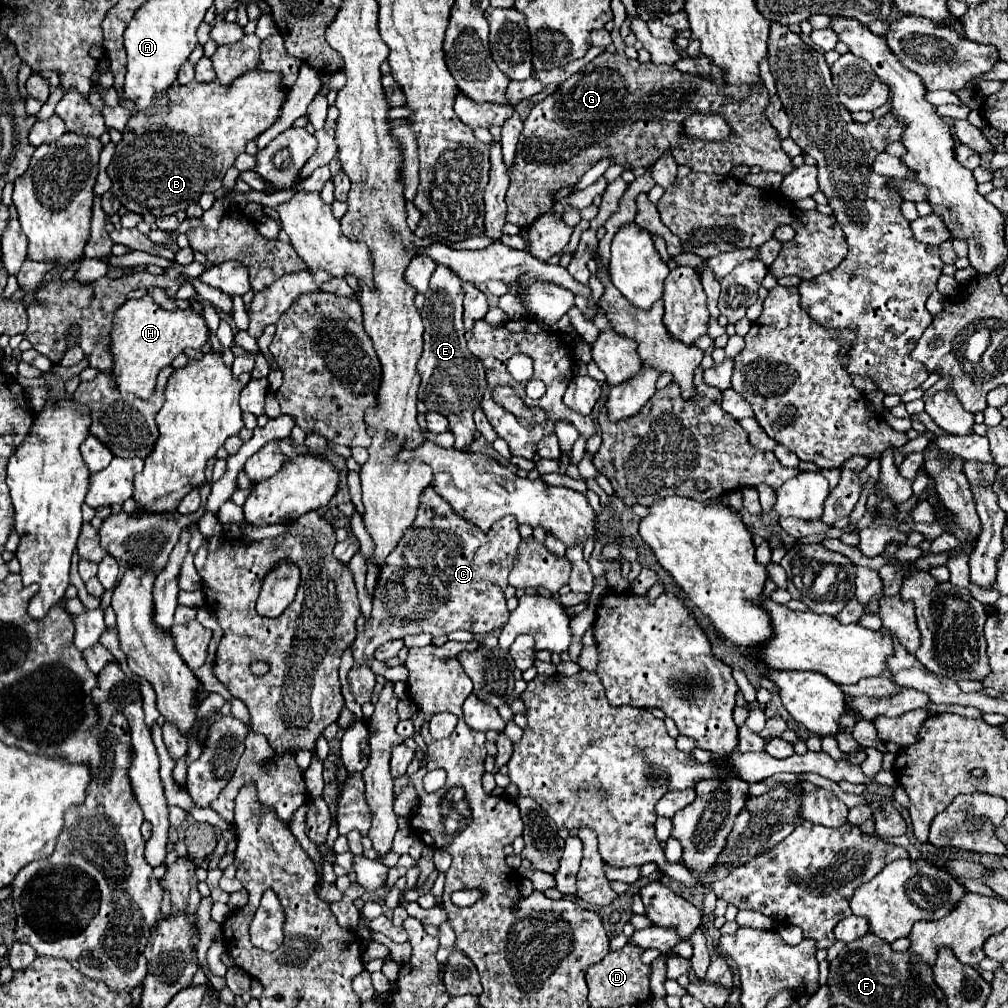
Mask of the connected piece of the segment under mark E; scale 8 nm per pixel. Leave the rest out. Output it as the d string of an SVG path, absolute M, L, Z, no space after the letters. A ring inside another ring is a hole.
M437 267L431 275L421 317L425 323L425 347L417 363L417 371L421 375L419 399L427 409L435 409L441 415L447 413L451 431L455 435L455 447L465 451L475 441L473 413L481 405L483 393L487 389L487 373L483 363L467 349L467 341L463 337L463 289L459 279L455 279L447 267Z

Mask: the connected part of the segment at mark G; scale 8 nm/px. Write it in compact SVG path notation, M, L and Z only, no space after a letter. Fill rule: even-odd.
M601 53L585 69L571 75L563 85L559 85L553 93L549 93L541 103L531 109L531 115L525 119L525 129L519 137L519 145L515 151L515 161L511 165L509 177L511 185L507 191L507 223L513 223L521 229L527 229L539 215L547 213L553 205L553 195L559 187L575 185L581 177L603 157L615 157L617 165L627 169L649 167L653 165L663 151L673 149L673 157L679 165L687 165L691 171L703 173L719 173L727 175L737 165L747 167L761 167L763 171L781 173L783 177L795 171L791 157L781 149L781 139L777 129L765 119L763 111L769 101L769 91L765 83L759 85L720 85L695 77L689 73L677 71L673 65L653 65L653 63L639 63L637 59L627 59L625 53ZM691 111L719 111L727 115L731 123L731 139L723 143L695 143L695 139L687 139L683 133L683 119Z

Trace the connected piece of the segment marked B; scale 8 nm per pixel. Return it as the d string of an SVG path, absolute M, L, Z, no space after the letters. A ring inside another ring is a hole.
M249 71L241 75L231 85L221 85L217 81L171 87L169 105L155 107L155 111L147 111L147 115L133 115L123 131L121 143L117 143L117 151L107 167L107 173L113 181L111 191L119 197L121 205L135 213L153 213L155 217L171 215L177 211L185 211L191 203L197 203L203 193L215 193L221 189L221 179L225 171L233 167L237 155L245 151L247 141L259 137L267 131L281 115L281 105L285 101L285 91L281 87L279 73L265 71Z

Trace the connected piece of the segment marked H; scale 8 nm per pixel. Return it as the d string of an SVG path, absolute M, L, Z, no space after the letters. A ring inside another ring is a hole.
M149 295L125 301L113 313L113 329L109 335L109 353L113 357L111 377L119 393L133 393L139 399L149 399L155 393L157 373L171 365L185 349L201 351L207 343L207 323L193 309L161 309Z

